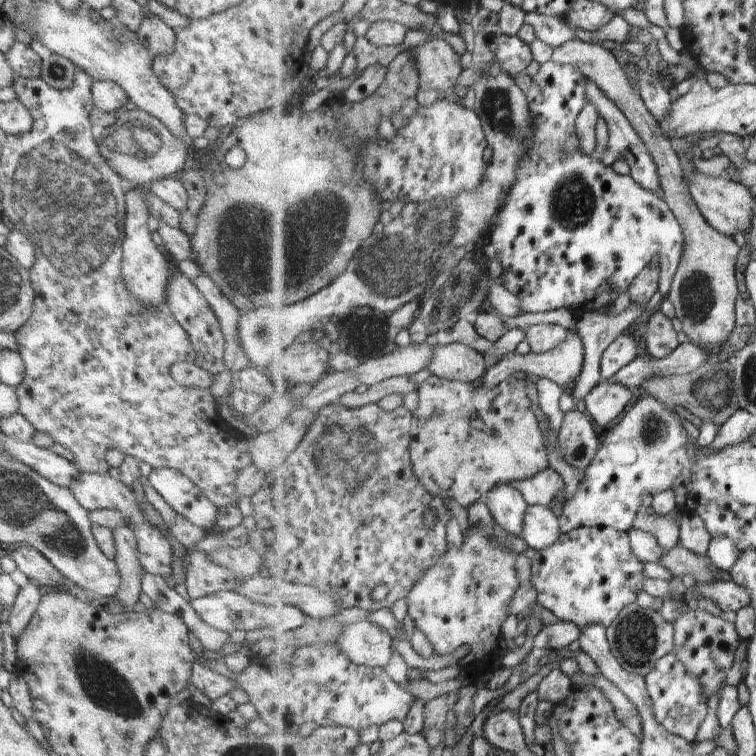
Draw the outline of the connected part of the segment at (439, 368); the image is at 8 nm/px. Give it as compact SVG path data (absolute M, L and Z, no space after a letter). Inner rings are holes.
M456 342L437 344L435 349L429 369L436 376L451 381L476 381L490 370L486 356L471 346Z

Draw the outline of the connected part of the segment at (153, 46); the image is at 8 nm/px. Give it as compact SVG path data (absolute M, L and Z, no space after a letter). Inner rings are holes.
M154 14L144 17L136 33L141 45L146 47L152 59L157 56L167 57L175 51L176 30L168 27Z

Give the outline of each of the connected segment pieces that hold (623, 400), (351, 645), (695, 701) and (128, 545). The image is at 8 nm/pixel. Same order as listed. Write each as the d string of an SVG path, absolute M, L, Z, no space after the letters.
M602 381L586 398L588 414L603 428L610 426L634 400L630 387Z
M367 619L344 627L336 643L356 664L385 667L394 654L393 639L389 630Z
M672 652L660 660L646 680L659 723L669 733L684 737L691 743L696 742L700 726L707 722L710 700L699 677L688 673L687 666L678 658L678 654Z
M120 525L118 528L113 528L112 532L117 550L113 561L116 562L121 574L121 583L115 596L125 612L129 613L139 601L140 582L144 570L137 557L136 537L133 530L128 525Z

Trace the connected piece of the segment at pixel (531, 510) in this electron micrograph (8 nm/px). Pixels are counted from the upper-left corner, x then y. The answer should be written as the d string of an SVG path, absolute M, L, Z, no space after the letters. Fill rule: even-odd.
M530 505L524 517L523 537L537 551L550 548L563 536L560 511L544 505Z

